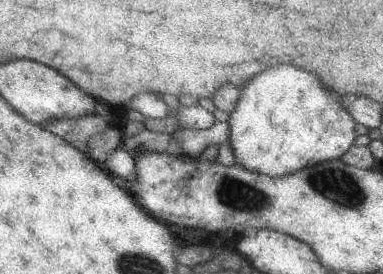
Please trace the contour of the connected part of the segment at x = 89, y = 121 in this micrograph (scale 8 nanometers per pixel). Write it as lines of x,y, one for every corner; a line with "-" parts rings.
95,113
73,119
53,119
47,122
45,129
62,137
63,141
67,141
69,145
73,145
79,151
87,153
89,151
88,141
94,135
105,133
108,126
107,120

